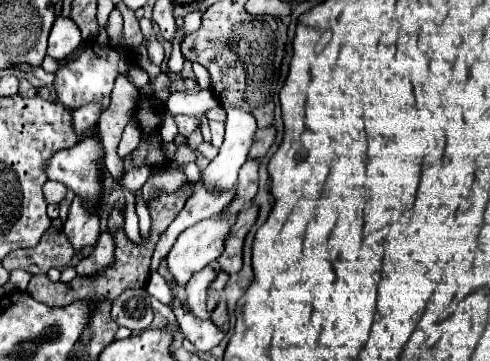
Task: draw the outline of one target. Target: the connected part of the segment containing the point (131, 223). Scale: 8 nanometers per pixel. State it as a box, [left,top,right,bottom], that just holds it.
[119,175,141,243]

